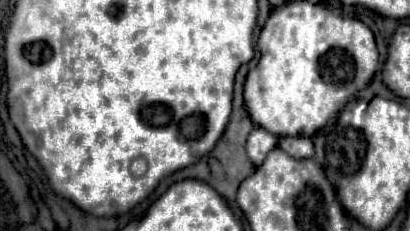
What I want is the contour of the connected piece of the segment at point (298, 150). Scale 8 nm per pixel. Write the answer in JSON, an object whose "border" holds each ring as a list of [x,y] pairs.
{"border":[[[280,137],[278,147],[290,153],[294,159],[308,159],[314,155],[314,145],[308,137]]]}

